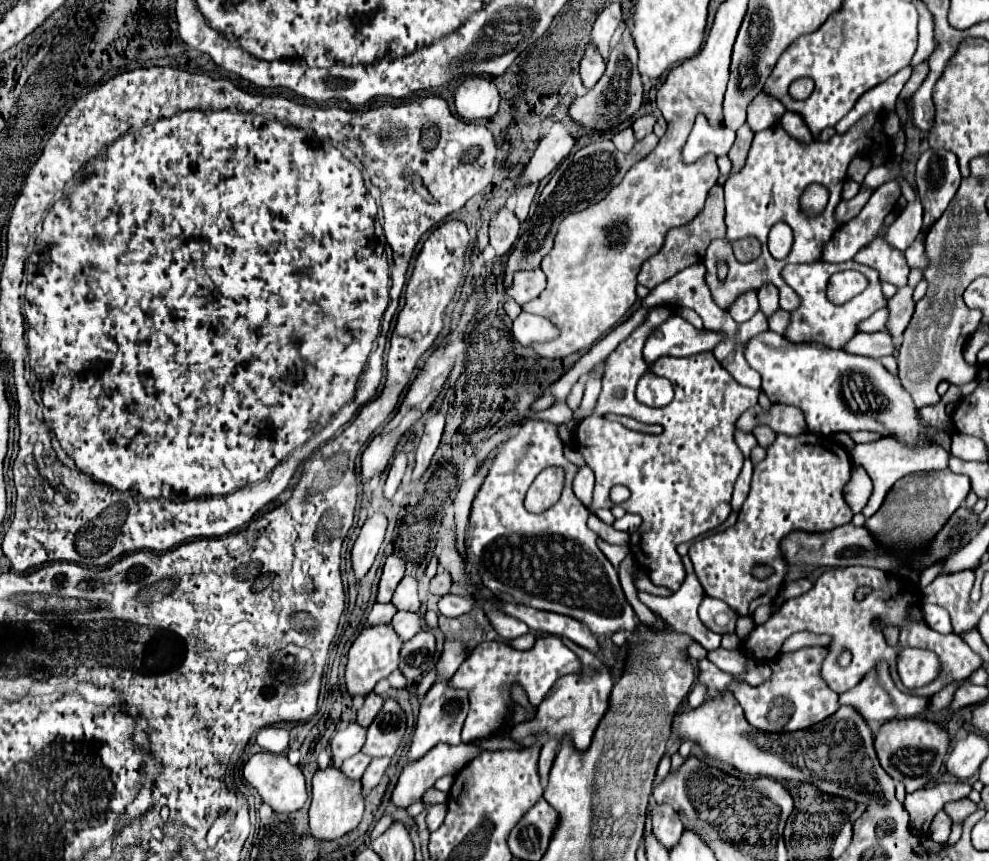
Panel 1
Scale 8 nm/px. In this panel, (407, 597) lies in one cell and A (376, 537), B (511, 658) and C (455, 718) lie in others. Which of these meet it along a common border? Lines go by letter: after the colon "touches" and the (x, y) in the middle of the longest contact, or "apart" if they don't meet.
A: apart
B: apart
C: apart

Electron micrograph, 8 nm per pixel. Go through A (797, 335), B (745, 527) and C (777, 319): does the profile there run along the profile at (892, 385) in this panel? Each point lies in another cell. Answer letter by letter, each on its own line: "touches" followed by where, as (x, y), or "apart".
A: touches (811, 341)
B: touches (819, 434)
C: touches (775, 331)

